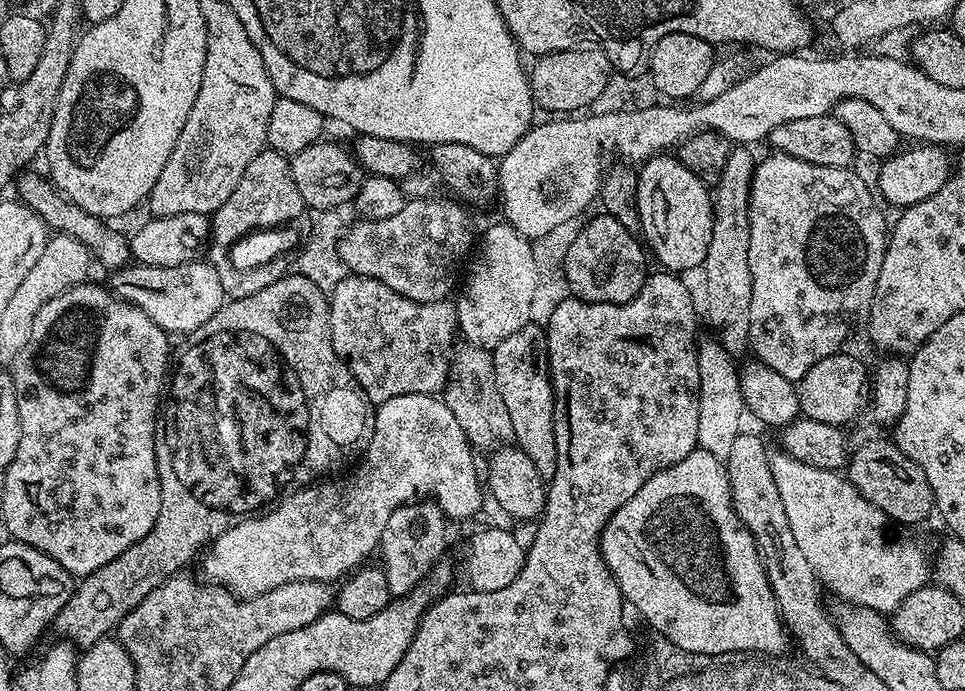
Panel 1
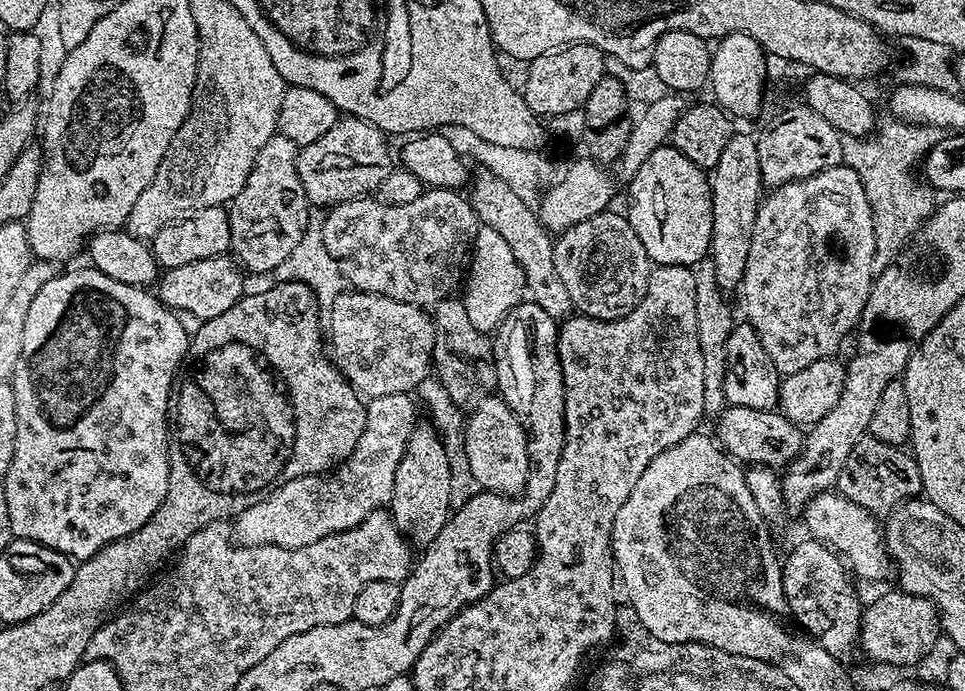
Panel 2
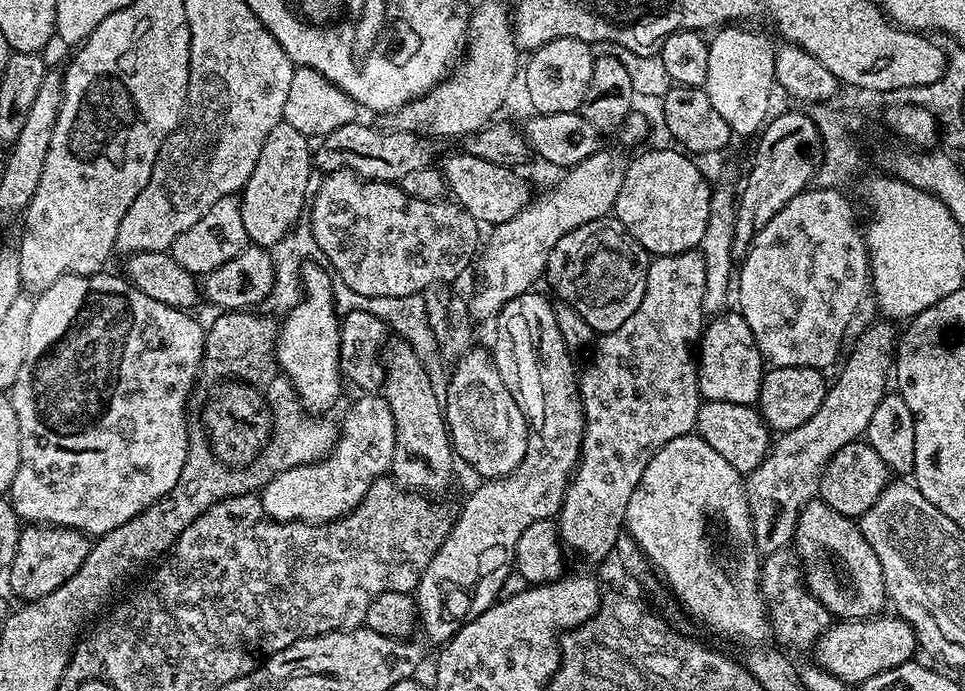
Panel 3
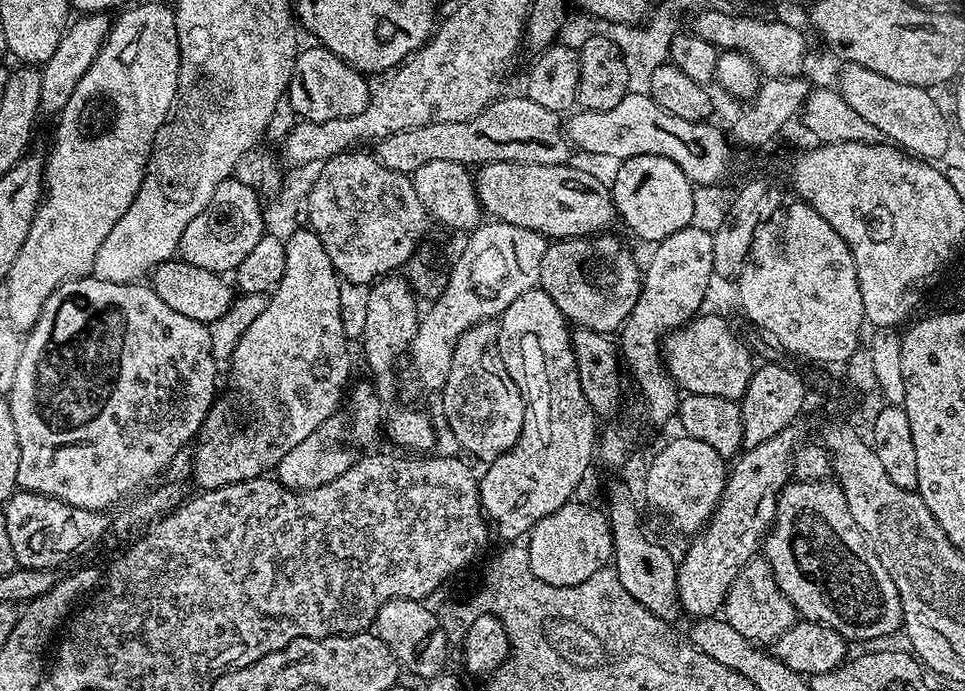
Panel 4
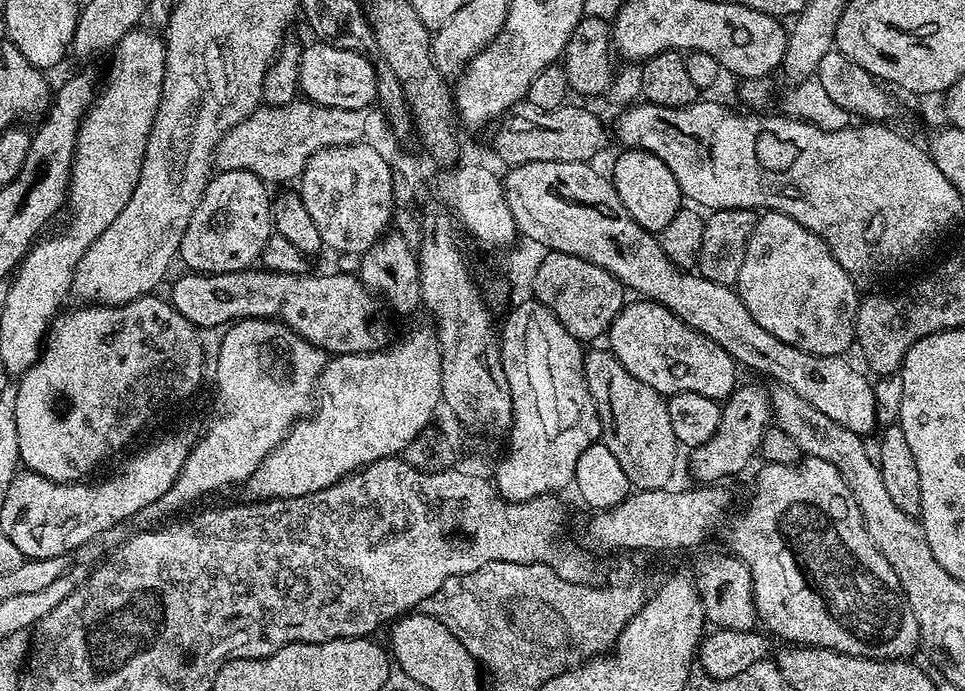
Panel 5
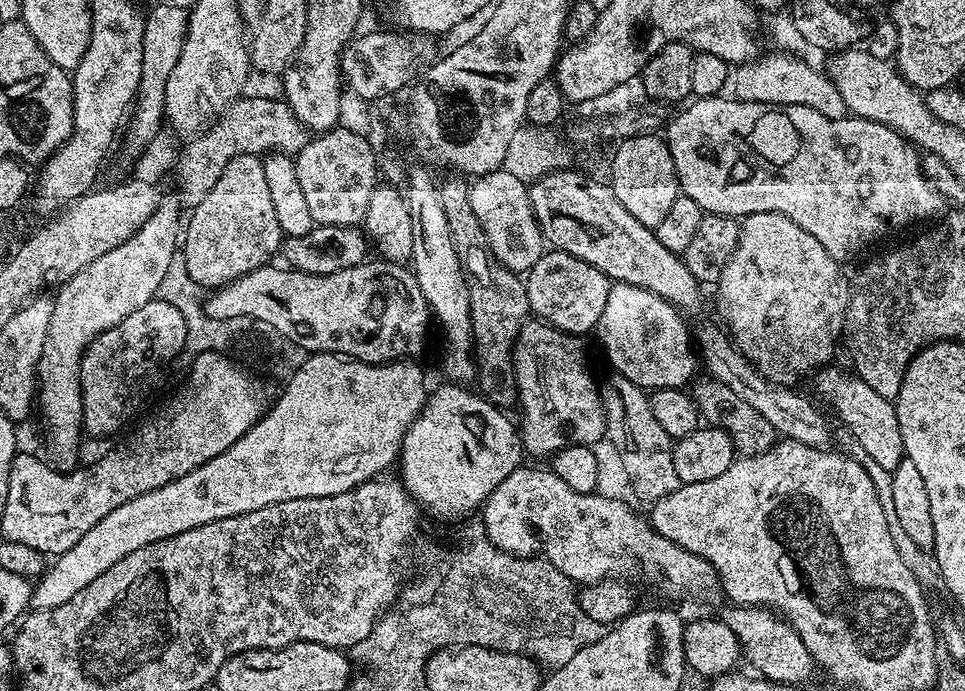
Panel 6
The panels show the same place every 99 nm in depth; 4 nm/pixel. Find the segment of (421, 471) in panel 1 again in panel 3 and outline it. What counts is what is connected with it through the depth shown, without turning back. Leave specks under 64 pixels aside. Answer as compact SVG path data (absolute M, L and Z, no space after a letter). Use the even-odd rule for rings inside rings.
M360 394L360 397L352 404L352 409L344 416L344 421L339 421L338 435L336 437L336 445L332 448L323 459L315 460L310 464L298 464L293 468L287 468L286 471L280 472L274 477L270 483L262 489L262 499L264 501L264 513L272 520L304 520L307 524L324 524L327 520L337 520L340 516L345 516L347 512L352 512L362 502L362 498L368 493L369 484L373 484L381 479L391 469L392 459L394 458L394 442L396 435L394 434L394 414L390 414L390 406L380 394Z

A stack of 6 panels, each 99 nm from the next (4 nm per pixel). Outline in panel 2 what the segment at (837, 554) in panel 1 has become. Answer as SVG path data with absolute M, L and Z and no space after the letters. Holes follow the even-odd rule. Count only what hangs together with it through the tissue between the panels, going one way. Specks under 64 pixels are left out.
M839 491L819 492L804 509L802 519L805 526L812 531L809 533L843 557L847 567L857 577L860 575L864 580L880 580L890 572L890 557L888 549L884 547L881 521L862 506L841 496Z

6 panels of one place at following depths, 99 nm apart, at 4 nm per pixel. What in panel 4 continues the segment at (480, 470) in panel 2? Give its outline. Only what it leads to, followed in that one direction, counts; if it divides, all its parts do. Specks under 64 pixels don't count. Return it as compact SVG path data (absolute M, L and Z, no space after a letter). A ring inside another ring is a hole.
M495 323L475 324L458 338L443 396L448 428L470 455L491 462L504 456L518 442L524 425L524 400L502 362L500 330Z

